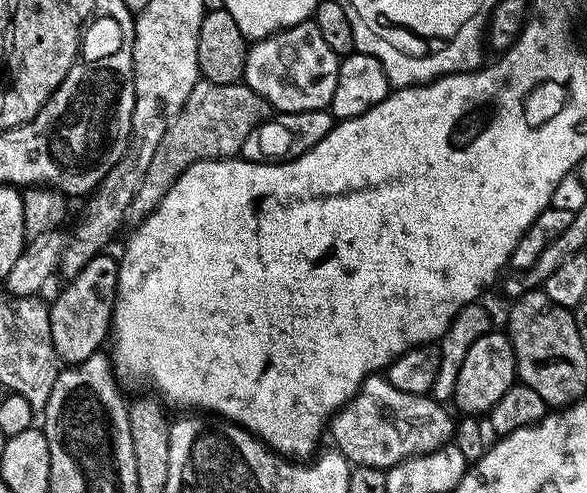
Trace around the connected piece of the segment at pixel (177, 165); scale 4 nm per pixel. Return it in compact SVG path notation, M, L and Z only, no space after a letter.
M199 79L193 86L193 94L185 98L185 106L181 106L181 114L177 114L177 118L169 122L169 130L165 130L161 143L157 145L157 151L153 153L153 162L149 162L149 170L145 170L145 178L141 178L141 186L137 186L137 194L127 211L128 217L135 222L144 220L159 205L161 198L169 194L173 182L177 182L177 178L190 164L202 160L226 160L238 157L243 151L245 138L262 120L268 119L268 116L269 106L265 98L258 96L248 84L238 82L231 85L215 85L207 79Z

